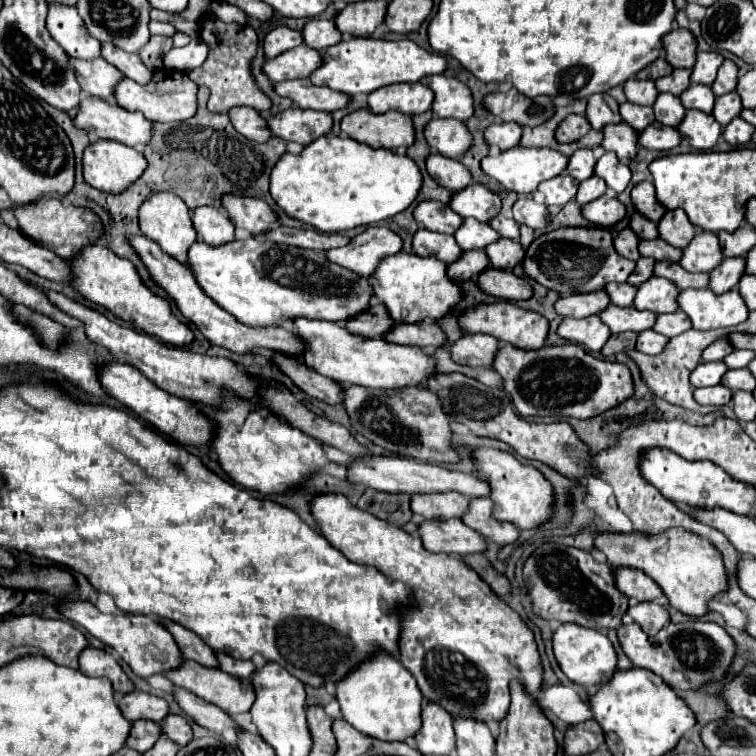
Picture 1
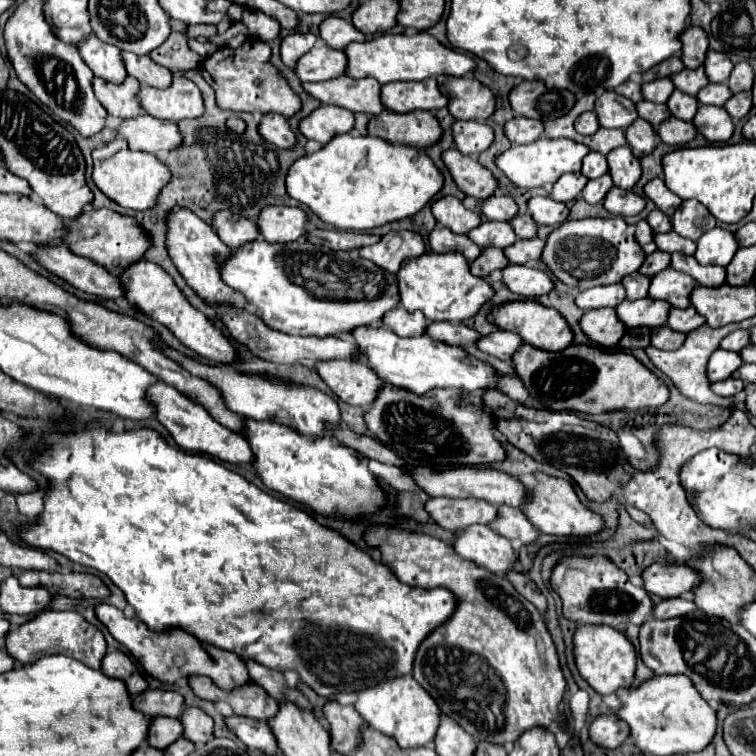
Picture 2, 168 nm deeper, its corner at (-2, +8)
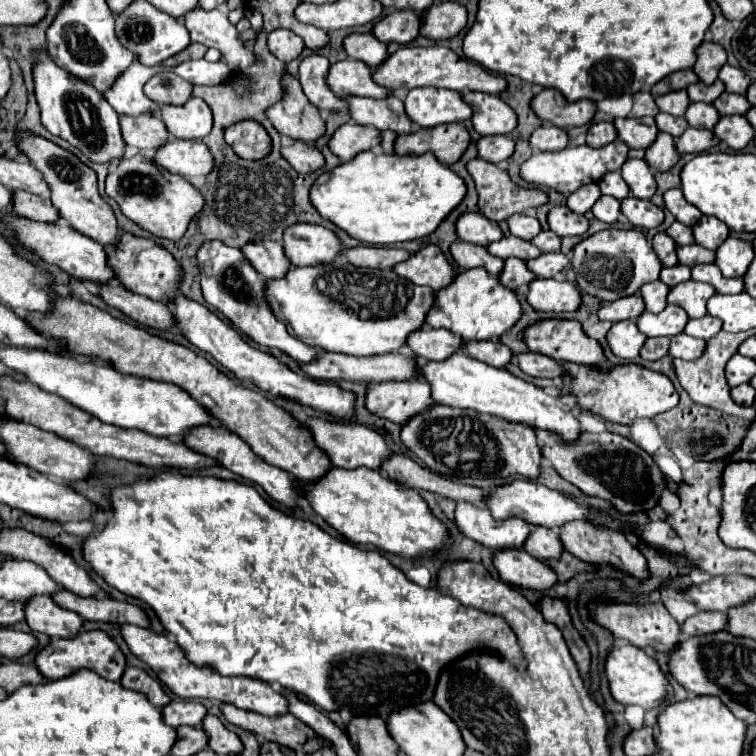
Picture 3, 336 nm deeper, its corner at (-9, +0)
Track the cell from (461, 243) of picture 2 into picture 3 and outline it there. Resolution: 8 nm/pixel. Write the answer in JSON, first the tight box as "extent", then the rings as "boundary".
{"extent":[450,240,504,276],"boundary":[[[456,240],[454,244],[450,244],[450,254],[452,254],[454,262],[460,268],[482,266],[482,268],[486,268],[494,276],[502,270],[502,264],[504,264],[502,258],[496,258],[496,256],[488,254],[484,246],[470,244],[470,242],[462,242],[462,240]]]}

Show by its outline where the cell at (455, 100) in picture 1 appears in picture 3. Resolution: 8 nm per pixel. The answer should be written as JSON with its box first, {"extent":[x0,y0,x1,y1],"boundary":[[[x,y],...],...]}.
{"extent":[462,92,516,134],"boundary":[[[466,92],[462,100],[472,108],[472,126],[478,134],[510,134],[516,128],[514,110],[496,94]]]}

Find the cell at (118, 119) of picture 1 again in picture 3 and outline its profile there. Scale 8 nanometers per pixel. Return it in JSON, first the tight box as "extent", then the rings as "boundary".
{"extent":[154,136,212,176],"boundary":[[[170,136],[156,152],[154,164],[180,176],[206,176],[212,168],[212,156],[202,140],[180,140]]]}

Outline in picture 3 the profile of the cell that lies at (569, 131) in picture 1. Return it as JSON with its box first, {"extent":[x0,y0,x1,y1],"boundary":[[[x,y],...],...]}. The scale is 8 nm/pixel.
{"extent":[586,122,616,148],"boundary":[[[598,122],[598,124],[592,124],[588,128],[586,144],[592,146],[592,148],[602,148],[602,146],[610,144],[614,138],[616,138],[614,124],[610,124],[610,122]]]}

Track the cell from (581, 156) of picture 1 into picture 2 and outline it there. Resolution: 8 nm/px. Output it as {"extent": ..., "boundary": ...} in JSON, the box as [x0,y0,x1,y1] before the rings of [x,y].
{"extent":[581,152,609,180],"boundary":[[[589,152],[589,154],[583,158],[583,168],[581,168],[581,172],[583,172],[589,180],[607,174],[607,172],[609,172],[607,158],[605,158],[603,154],[599,154],[599,152]]]}

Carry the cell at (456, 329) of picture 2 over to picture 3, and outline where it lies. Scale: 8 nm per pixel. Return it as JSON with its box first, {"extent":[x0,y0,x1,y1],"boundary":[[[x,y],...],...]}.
{"extent":[462,340,512,368],"boundary":[[[468,340],[462,344],[462,352],[480,362],[496,366],[496,368],[504,368],[512,360],[512,350],[508,346],[504,346],[500,342],[492,342],[492,340],[480,340],[480,342]]]}

